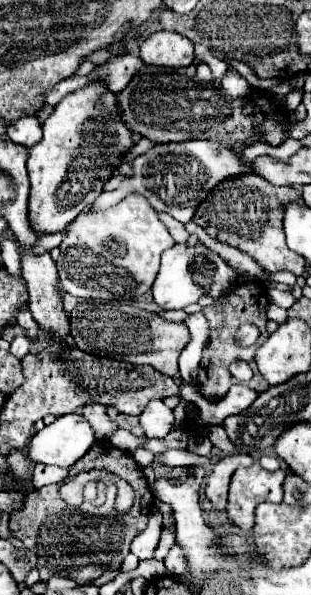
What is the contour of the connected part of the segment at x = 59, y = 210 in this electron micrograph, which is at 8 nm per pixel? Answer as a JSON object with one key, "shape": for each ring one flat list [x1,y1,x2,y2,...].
{"shape":[[89,84,71,96,65,96,63,102,55,106,51,116,43,122,43,138,29,152,27,170,31,180,29,192,29,224,37,234,55,234,65,230,69,222,73,222,87,206,95,202,95,198,103,192,105,182,111,178,115,168,123,162,125,152,133,146,131,132,119,120,119,112,115,112,115,94,107,92,103,84]]}

